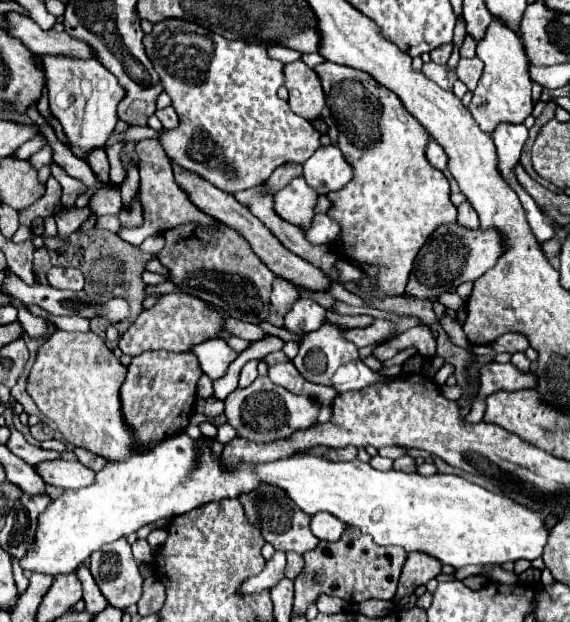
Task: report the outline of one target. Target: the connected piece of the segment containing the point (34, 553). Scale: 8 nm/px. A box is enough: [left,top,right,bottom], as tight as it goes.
[20,432,550,574]

